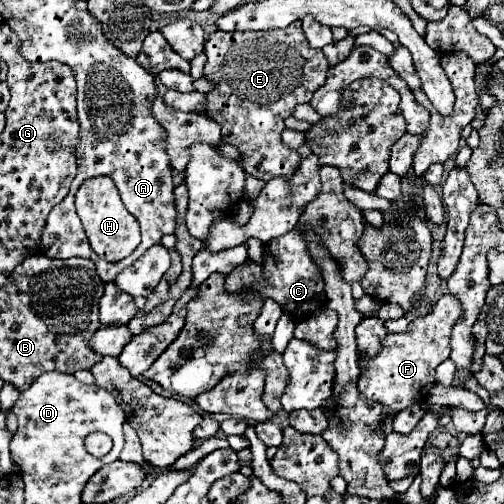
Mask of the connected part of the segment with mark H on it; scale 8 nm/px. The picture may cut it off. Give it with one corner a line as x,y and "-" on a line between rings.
98,176
86,180
76,192
76,210
84,224
86,236
90,240
92,250
108,262
120,262
128,254
132,254
141,241
140,227
137,220
124,208
118,188
108,176

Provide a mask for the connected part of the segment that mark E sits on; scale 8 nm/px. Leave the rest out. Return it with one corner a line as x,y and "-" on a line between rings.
300,20
290,24
284,30
270,30
270,32
224,32
216,30
204,44
206,66
204,78
214,82
214,90
206,94
206,116
222,126
222,144
232,144
240,152
240,164
246,174
260,178
264,182
284,176
294,176
298,162
302,160
294,148
288,148
282,142
284,120
294,114
294,108
302,102
310,102
314,92
326,82
326,56
322,50
310,48
306,34
302,30

